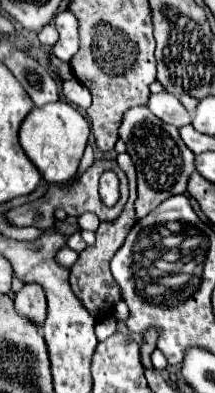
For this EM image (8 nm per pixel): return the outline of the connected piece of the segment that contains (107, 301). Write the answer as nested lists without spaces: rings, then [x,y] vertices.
[[[127,153],[123,155],[117,155],[117,163],[119,167],[127,173],[127,179],[129,184],[129,198],[127,205],[123,209],[123,213],[115,219],[115,221],[109,221],[109,223],[101,223],[99,229],[97,229],[97,241],[95,245],[83,249],[79,253],[79,259],[77,263],[71,267],[70,271],[70,284],[75,295],[80,299],[85,308],[95,315],[95,317],[103,317],[105,313],[111,313],[111,309],[115,307],[115,303],[121,299],[119,295],[119,285],[113,281],[113,275],[109,271],[109,261],[113,259],[113,253],[121,247],[121,241],[125,241],[129,229],[135,225],[137,217],[135,217],[134,203],[137,199],[137,171],[133,167],[133,161]]]

